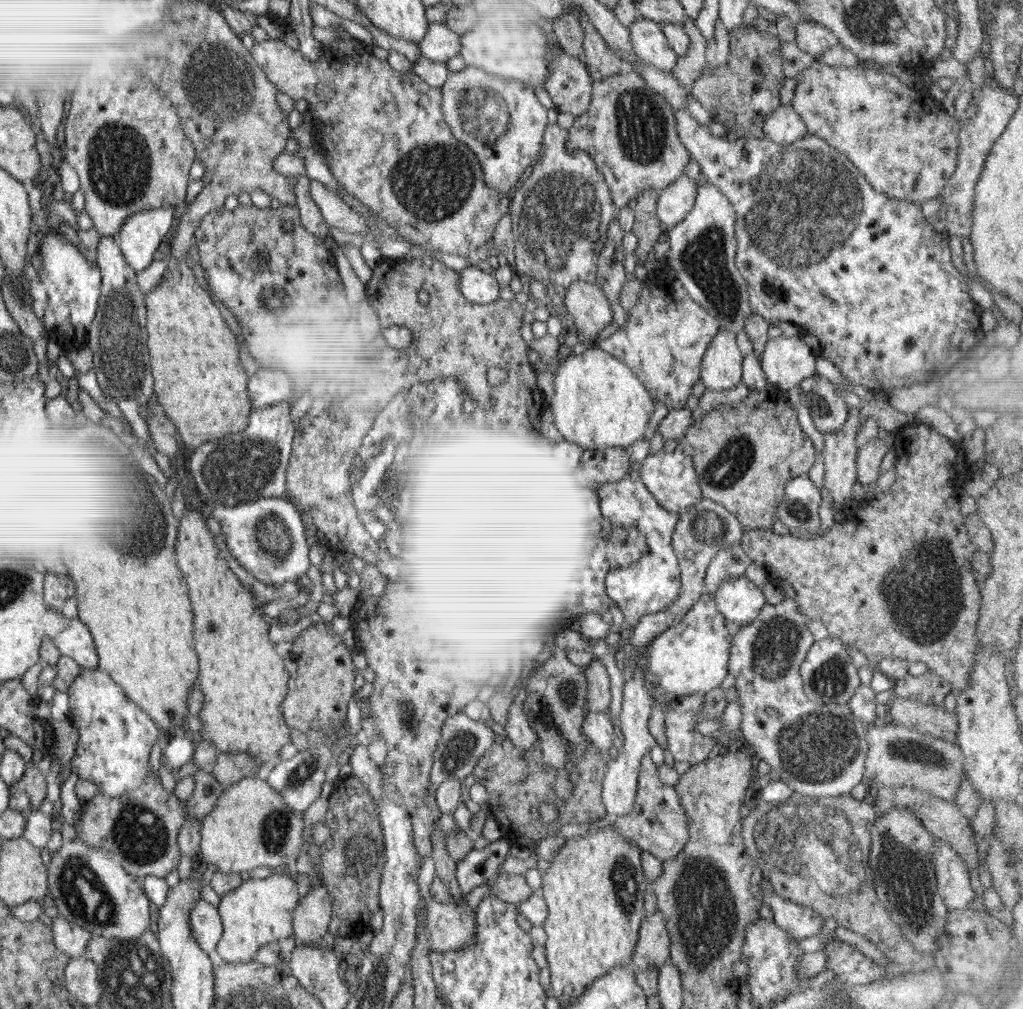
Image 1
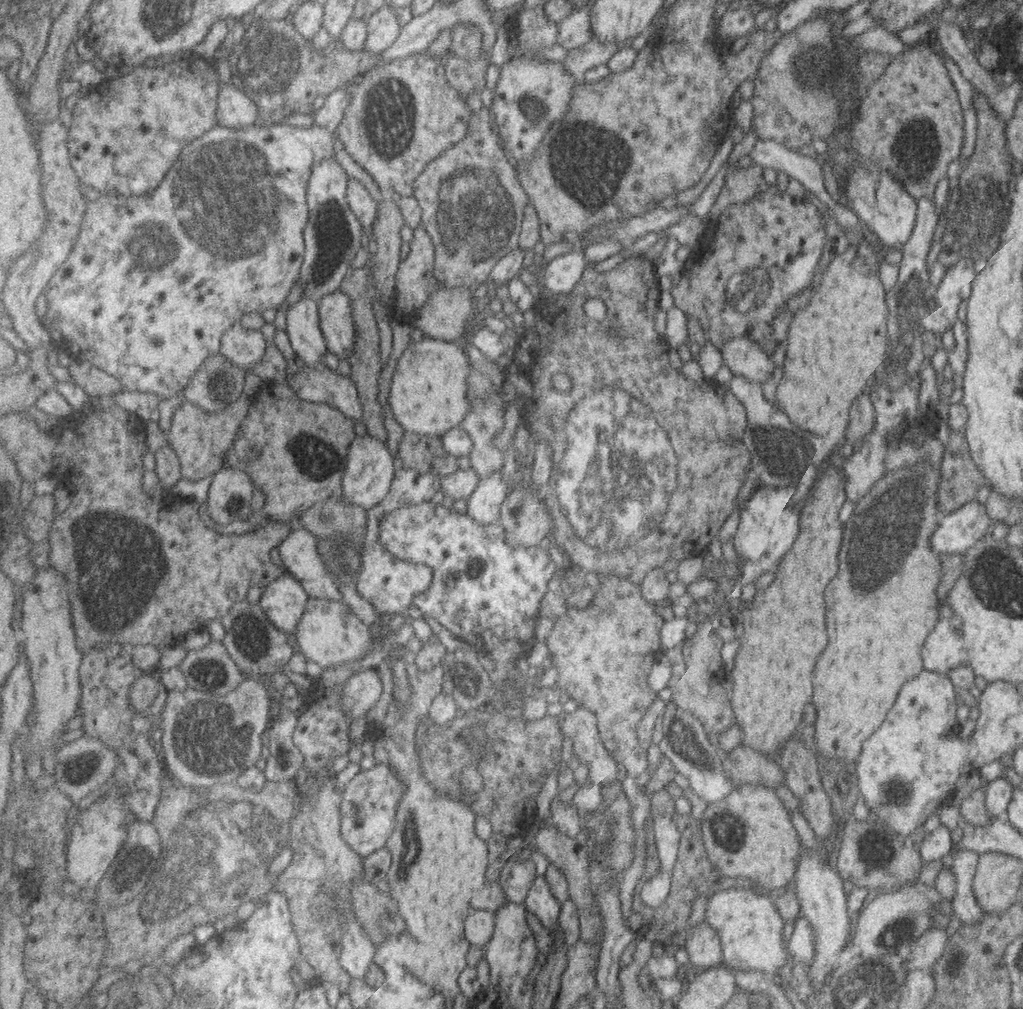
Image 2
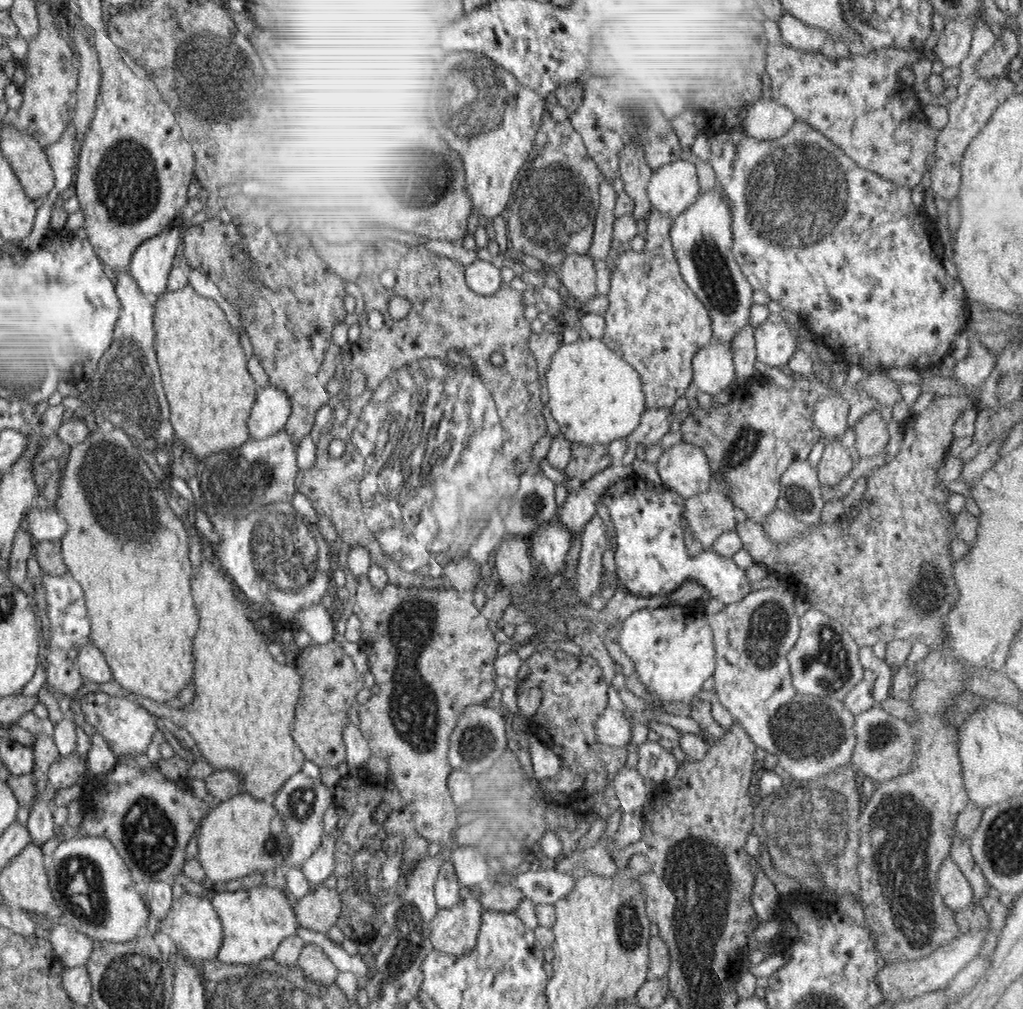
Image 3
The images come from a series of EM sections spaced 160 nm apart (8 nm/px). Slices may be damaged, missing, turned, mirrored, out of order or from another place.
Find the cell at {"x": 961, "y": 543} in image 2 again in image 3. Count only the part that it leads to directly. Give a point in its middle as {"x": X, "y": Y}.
{"x": 45, "y": 525}

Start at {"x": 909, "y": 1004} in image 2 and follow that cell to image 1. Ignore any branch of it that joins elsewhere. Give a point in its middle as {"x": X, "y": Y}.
{"x": 82, "y": 978}

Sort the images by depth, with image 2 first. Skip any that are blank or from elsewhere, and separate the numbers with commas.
2, 1, 3

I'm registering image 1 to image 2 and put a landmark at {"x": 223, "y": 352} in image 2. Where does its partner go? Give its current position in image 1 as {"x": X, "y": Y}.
{"x": 807, "y": 362}

